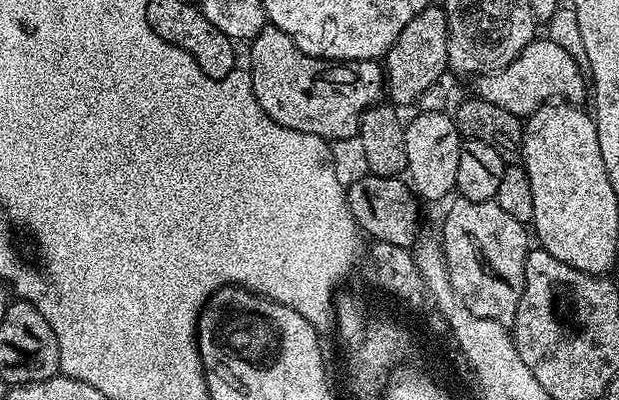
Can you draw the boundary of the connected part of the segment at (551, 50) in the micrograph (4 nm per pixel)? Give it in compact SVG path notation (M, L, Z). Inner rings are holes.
M547 36L536 37L519 53L517 60L513 60L513 64L501 68L497 74L482 75L478 82L478 97L489 100L489 104L497 104L497 108L505 108L505 112L520 116L530 116L539 107L556 100L579 104L589 94L584 67Z

